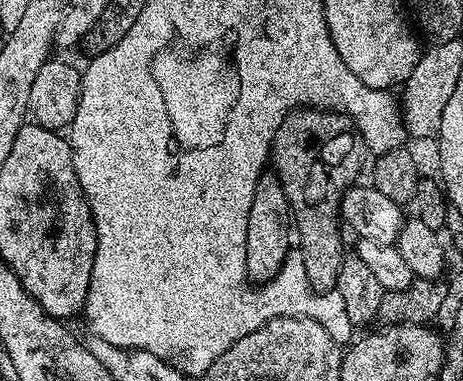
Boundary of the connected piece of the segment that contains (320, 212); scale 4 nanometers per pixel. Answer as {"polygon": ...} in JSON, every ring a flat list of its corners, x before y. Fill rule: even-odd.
{"polygon":[[303,107,294,109,280,123,272,146,272,172,280,179,284,195,292,210,296,222,296,233,302,236,300,256,308,273,308,282,314,290,325,293,338,284,344,250,340,226,340,206,342,196,359,180,362,173,362,160,368,157,368,150,362,143,362,137,354,127,354,122,343,113,331,113,329,109]]}

